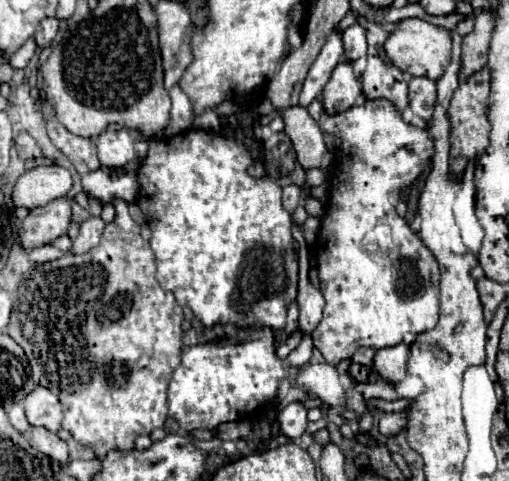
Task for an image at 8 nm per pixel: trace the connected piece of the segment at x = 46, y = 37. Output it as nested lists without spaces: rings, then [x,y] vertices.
[[[44,18],[40,22],[40,28],[38,28],[34,40],[42,48],[42,46],[46,46],[46,44],[50,44],[54,40],[56,32],[58,32],[58,20],[56,18]]]

